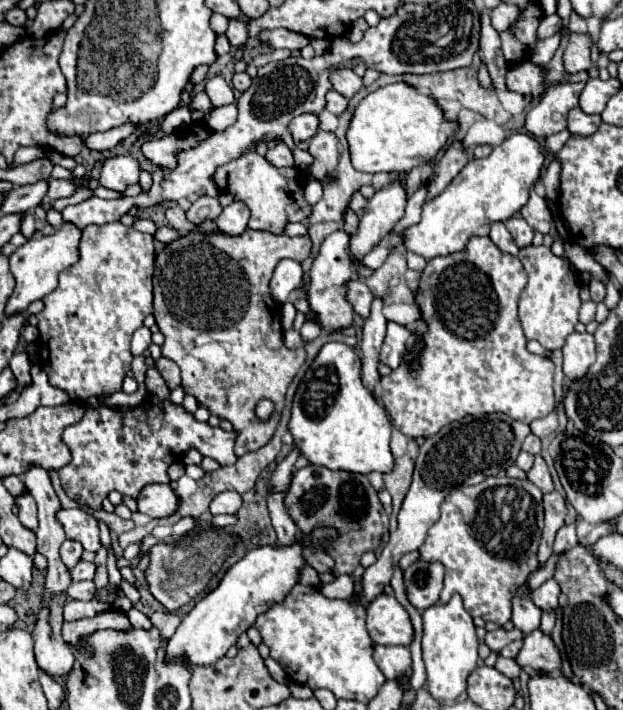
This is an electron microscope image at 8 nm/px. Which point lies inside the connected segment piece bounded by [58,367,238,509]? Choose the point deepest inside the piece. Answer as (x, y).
(112, 450)

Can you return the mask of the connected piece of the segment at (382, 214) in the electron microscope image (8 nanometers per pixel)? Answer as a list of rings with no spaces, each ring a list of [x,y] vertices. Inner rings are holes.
[[[394,181],[388,187],[376,191],[374,197],[368,199],[356,233],[350,237],[350,259],[362,263],[364,255],[370,253],[380,243],[380,239],[392,231],[394,223],[404,215],[404,207],[406,193],[400,181]]]

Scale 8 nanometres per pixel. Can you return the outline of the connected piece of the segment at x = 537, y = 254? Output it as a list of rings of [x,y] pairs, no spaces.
[[[528,245],[520,249],[518,259],[522,261],[528,273],[528,285],[520,295],[520,309],[518,309],[524,335],[526,339],[536,339],[546,349],[556,351],[564,345],[566,335],[574,331],[574,325],[578,321],[580,283],[576,271],[570,267],[570,263],[564,257],[556,257],[544,245],[538,247]]]

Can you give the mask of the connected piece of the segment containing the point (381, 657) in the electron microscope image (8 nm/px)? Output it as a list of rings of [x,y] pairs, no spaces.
[[[374,645],[374,661],[386,679],[396,679],[398,675],[412,675],[410,649],[402,645]]]

